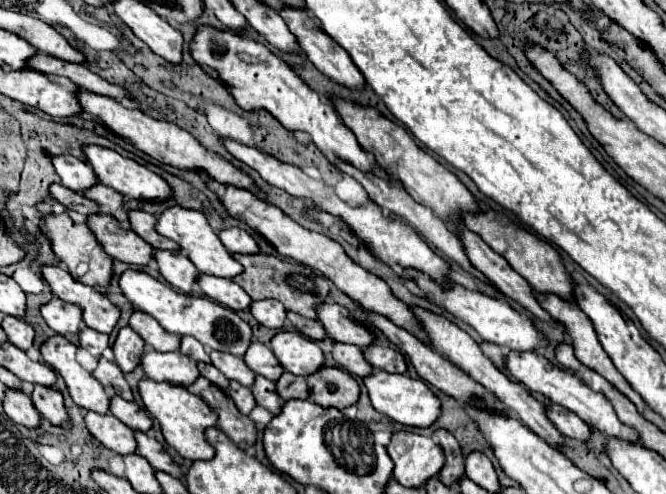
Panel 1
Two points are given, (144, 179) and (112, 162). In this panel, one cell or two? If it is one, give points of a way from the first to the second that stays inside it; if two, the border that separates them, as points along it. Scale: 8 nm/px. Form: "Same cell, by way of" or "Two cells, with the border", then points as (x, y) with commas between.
Same cell, by way of (127, 170)

